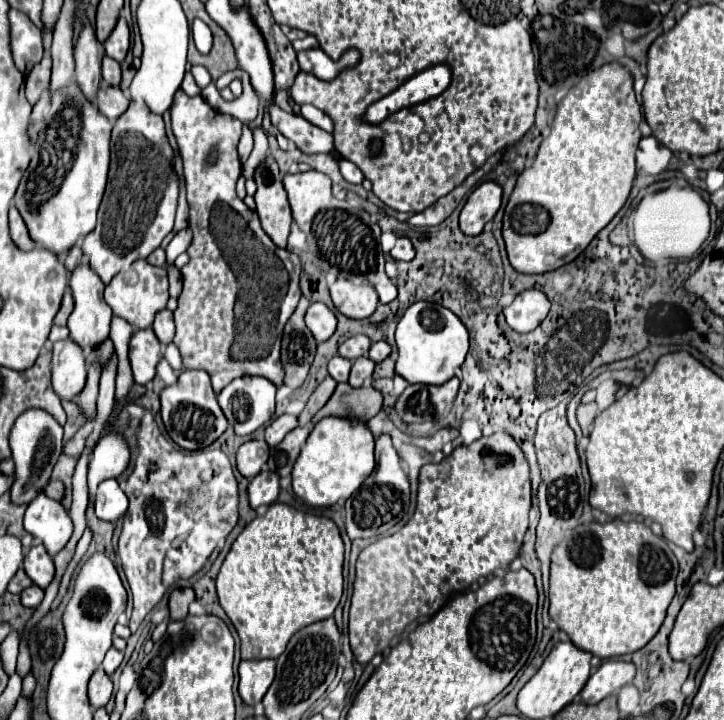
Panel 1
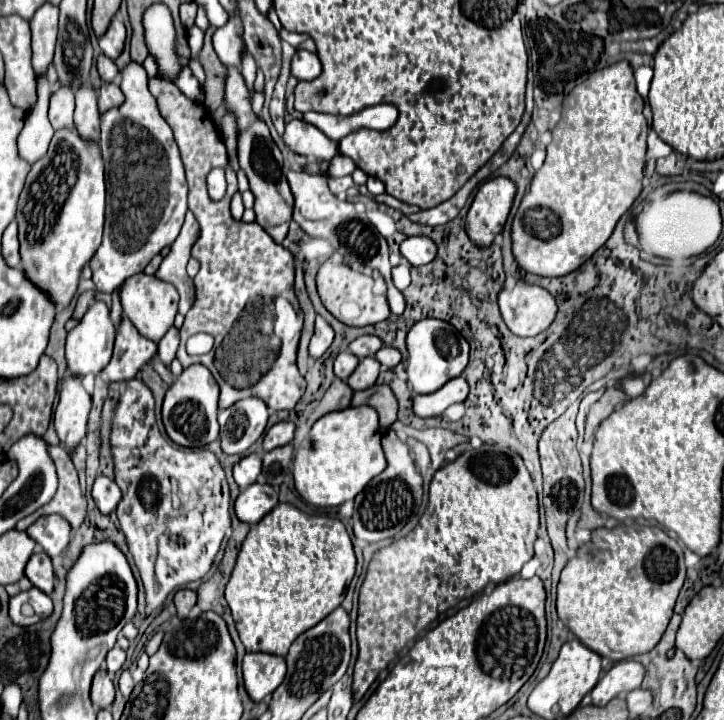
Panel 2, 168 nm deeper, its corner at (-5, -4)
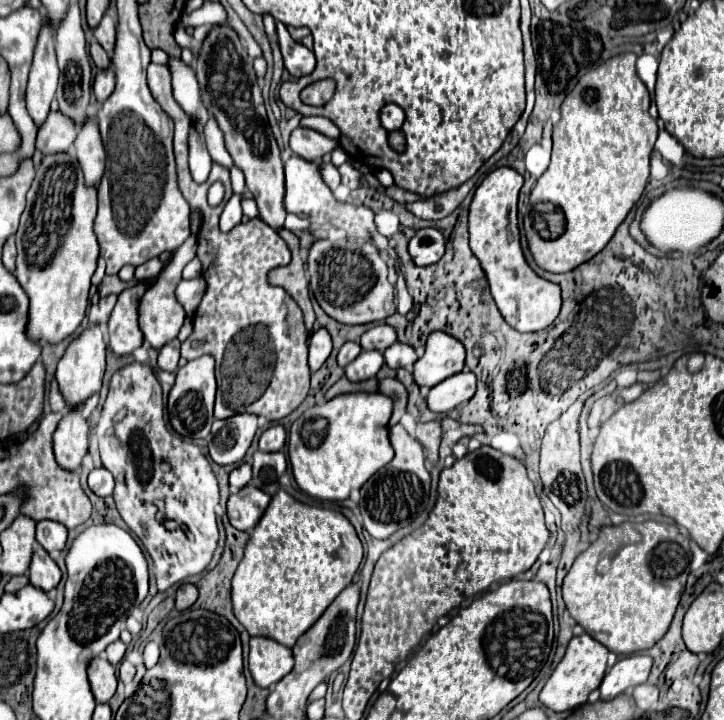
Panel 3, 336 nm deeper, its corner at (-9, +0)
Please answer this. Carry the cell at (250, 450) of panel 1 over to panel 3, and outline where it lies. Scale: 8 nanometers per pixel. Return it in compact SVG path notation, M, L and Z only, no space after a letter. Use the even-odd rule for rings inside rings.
M244 462L244 464L240 464L238 468L234 468L234 470L230 472L230 490L232 490L232 492L238 492L238 490L244 488L250 480L252 480L252 464Z

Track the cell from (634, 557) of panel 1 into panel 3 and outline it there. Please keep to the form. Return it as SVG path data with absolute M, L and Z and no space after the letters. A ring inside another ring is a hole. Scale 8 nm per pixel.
M642 520L622 522L620 526L604 526L588 550L584 550L572 564L562 584L562 598L570 616L614 654L634 654L650 650L670 628L674 612L678 608L686 576L690 572L692 552L690 540L674 524Z

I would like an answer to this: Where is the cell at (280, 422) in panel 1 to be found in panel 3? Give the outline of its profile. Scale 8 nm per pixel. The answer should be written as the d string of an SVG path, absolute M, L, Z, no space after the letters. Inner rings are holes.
M274 424L272 428L268 428L268 430L260 436L258 448L264 450L264 452L276 452L276 450L282 450L282 448L284 448L286 440L288 440L286 428L280 426L280 424Z

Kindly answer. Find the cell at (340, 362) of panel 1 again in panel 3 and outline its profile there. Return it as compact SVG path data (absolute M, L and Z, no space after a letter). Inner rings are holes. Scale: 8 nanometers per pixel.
M346 342L338 352L338 366L346 368L360 352L362 352L362 348L360 348L358 342Z

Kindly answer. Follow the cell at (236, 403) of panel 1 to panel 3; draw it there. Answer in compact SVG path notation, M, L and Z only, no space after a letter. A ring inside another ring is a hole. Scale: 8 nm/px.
M240 412L228 420L214 420L208 442L210 458L220 466L240 462L246 456L256 430L258 416L252 412Z

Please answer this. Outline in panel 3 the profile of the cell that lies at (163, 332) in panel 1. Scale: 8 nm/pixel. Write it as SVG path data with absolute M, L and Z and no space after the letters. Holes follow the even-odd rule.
M170 340L158 354L158 366L166 372L174 372L180 358L180 340Z

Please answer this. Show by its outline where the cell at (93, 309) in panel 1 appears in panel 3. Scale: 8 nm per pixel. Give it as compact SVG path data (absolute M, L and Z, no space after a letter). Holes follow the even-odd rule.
M94 324L94 326L86 328L76 340L72 340L68 344L64 356L58 362L56 380L60 384L60 390L62 390L68 406L78 406L88 396L92 396L94 392L100 390L104 366L106 366L106 342L104 342L104 334L102 334L100 324Z

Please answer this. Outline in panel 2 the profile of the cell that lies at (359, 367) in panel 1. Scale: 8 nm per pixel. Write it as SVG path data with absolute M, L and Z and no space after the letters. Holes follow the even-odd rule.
M362 358L346 382L352 390L364 390L376 384L378 372L380 372L380 362L376 358Z

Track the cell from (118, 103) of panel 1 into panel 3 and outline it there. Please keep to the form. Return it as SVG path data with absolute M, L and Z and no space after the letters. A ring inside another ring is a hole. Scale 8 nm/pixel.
M102 70L96 74L94 78L94 96L98 102L104 102L108 100L108 96L114 92L114 86L116 86L116 76L114 76L114 70Z

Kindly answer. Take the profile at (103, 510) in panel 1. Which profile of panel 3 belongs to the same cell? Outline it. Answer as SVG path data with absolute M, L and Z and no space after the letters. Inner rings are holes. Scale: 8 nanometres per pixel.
M94 468L88 476L88 486L96 496L112 496L114 492L114 478L106 468Z

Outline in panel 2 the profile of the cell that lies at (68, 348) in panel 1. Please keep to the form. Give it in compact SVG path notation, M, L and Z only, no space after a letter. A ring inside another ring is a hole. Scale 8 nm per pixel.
M66 376L60 382L58 398L60 400L54 410L52 422L60 444L66 448L68 454L74 454L74 450L86 436L86 420L92 400L84 390L82 382L76 380L76 376Z

